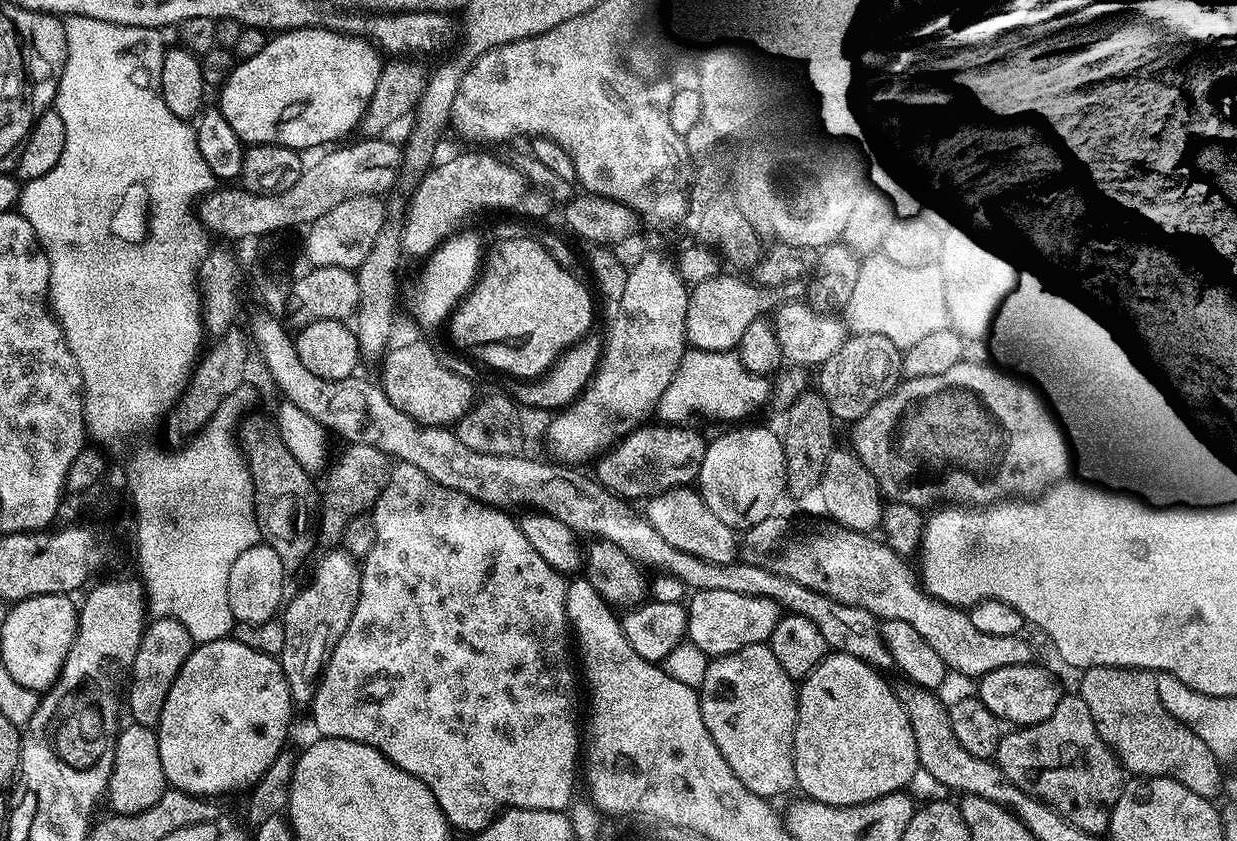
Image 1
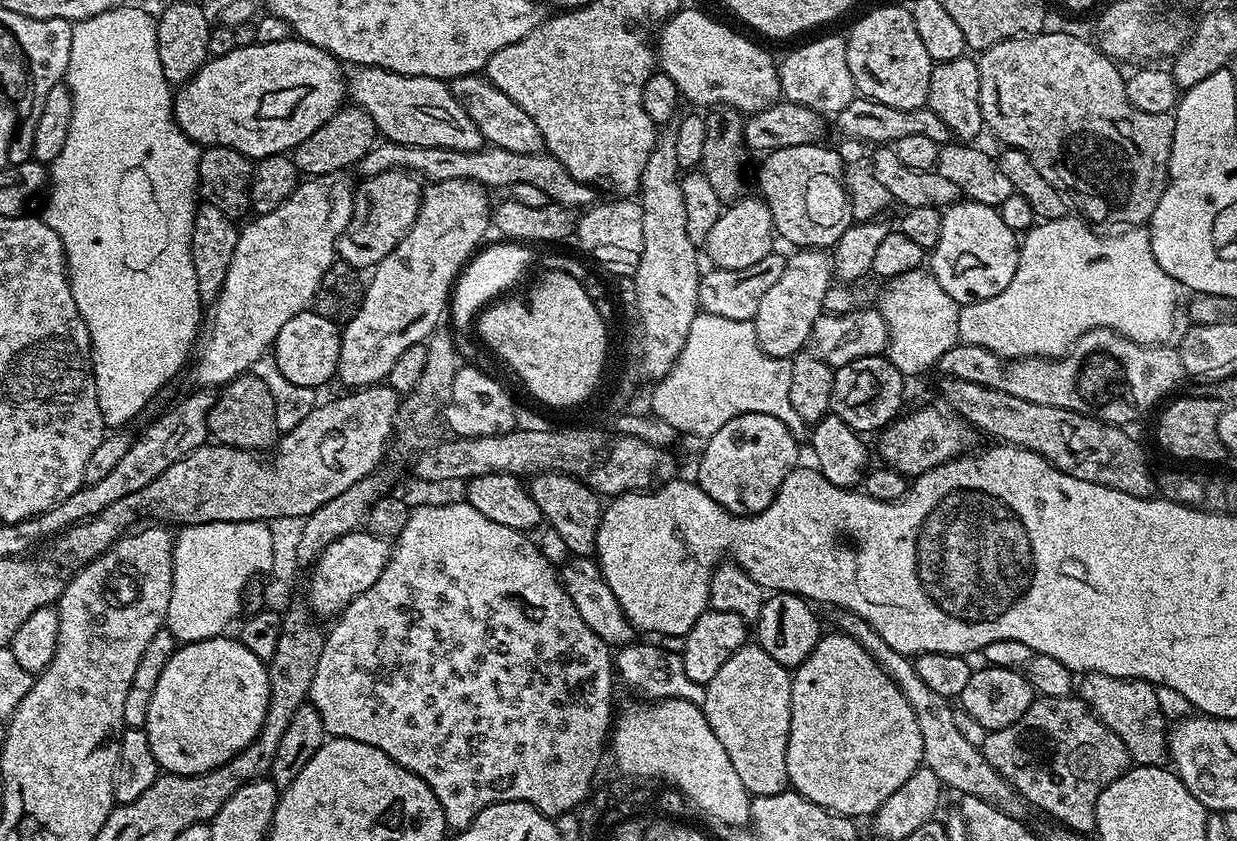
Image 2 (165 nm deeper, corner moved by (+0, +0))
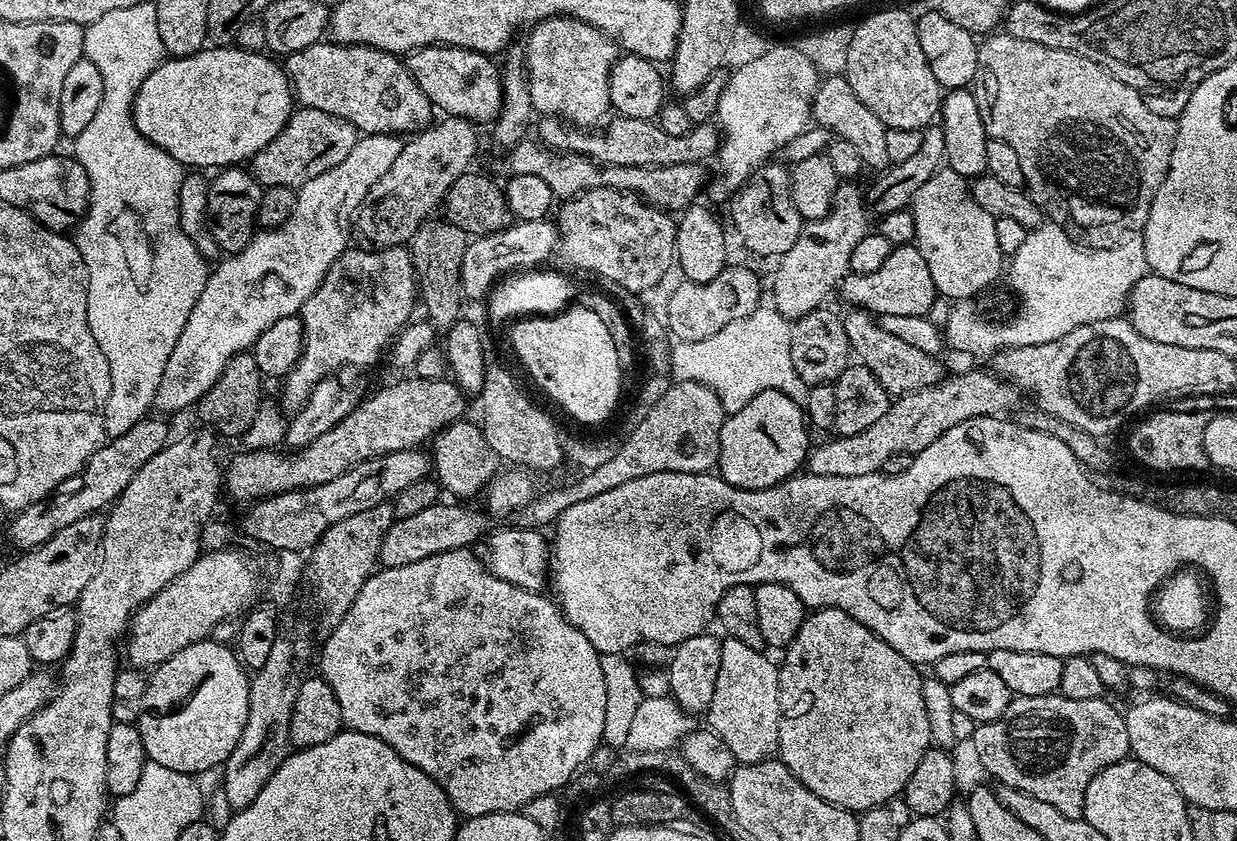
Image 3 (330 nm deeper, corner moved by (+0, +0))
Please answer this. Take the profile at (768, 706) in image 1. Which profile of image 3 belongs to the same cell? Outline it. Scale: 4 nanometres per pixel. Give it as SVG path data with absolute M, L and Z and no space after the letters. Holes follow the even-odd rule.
M731 638L722 643L722 666L718 666L718 682L714 682L714 698L706 719L707 727L726 742L737 765L775 757L780 747L780 669L777 661L764 654L761 649Z

